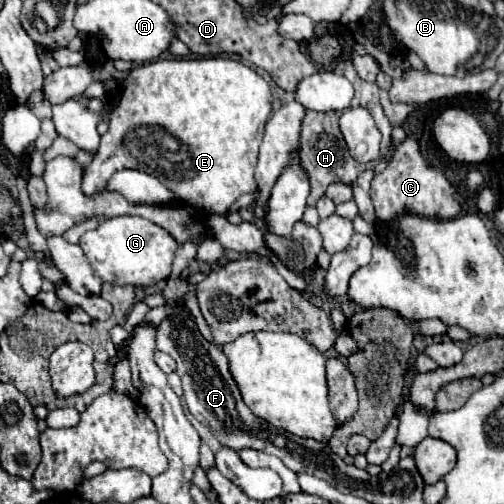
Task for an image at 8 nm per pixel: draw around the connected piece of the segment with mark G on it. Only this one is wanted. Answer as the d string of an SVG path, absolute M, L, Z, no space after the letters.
M117 216L103 220L95 230L85 232L79 240L79 246L83 248L95 274L103 282L111 282L119 286L123 284L149 286L169 278L171 262L175 258L175 250L179 244L167 230L145 218Z

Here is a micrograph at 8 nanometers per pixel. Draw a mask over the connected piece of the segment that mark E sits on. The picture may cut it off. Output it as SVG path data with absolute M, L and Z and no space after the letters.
M159 58L137 66L125 80L123 96L112 110L109 130L101 136L101 146L83 174L81 190L91 196L105 188L113 172L133 168L155 176L177 200L207 212L225 214L241 196L255 192L255 166L263 140L265 122L271 114L271 88L255 70L231 58Z

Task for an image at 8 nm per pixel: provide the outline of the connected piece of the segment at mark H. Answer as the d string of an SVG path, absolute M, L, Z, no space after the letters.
M307 110L305 118L303 118L299 152L301 152L303 168L307 170L309 180L311 180L311 194L309 194L309 200L307 200L309 204L315 204L325 194L329 184L333 184L333 182L353 184L355 178L365 170L363 164L355 162L349 156L347 146L343 142L343 136L339 132L337 120L339 120L339 112L313 112L313 110Z

